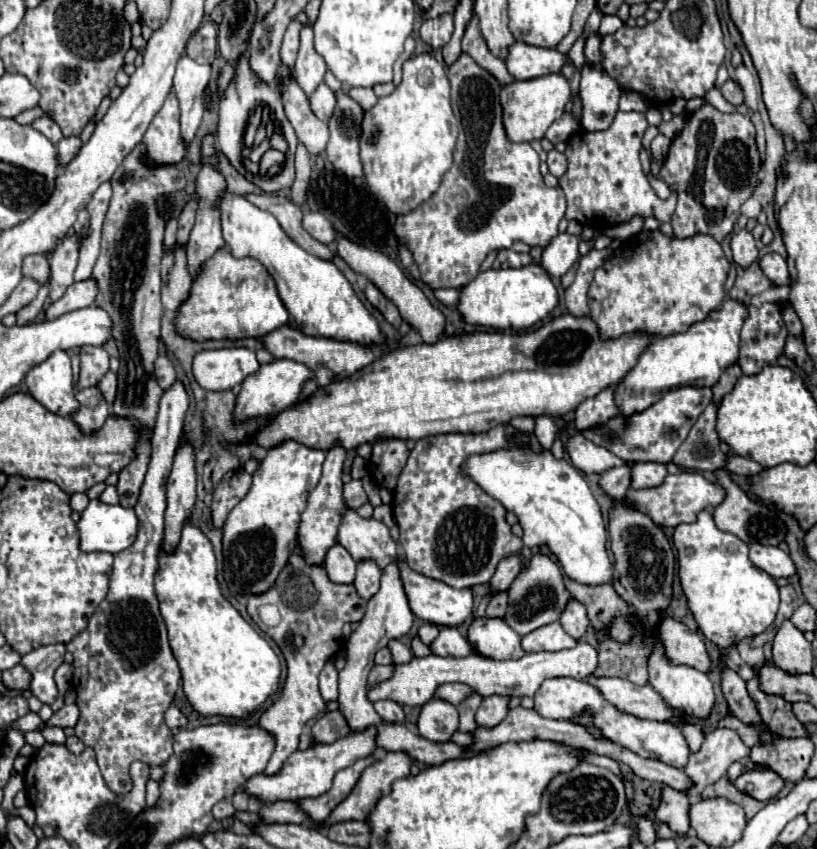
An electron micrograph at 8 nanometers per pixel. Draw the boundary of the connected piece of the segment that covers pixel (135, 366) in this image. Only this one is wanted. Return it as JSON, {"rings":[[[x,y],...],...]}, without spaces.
{"rings":[[[137,144],[135,150],[123,160],[123,164],[115,170],[111,178],[113,196],[111,206],[103,224],[101,238],[101,254],[93,268],[93,278],[99,284],[99,296],[95,306],[111,312],[115,320],[115,342],[119,348],[121,368],[117,398],[111,406],[115,416],[135,418],[141,422],[143,438],[139,440],[135,452],[137,458],[119,472],[117,494],[119,504],[135,506],[143,478],[147,474],[151,442],[149,430],[155,426],[159,398],[163,394],[161,386],[153,376],[153,360],[159,352],[159,322],[163,316],[161,306],[161,258],[163,258],[163,230],[165,220],[155,212],[155,196],[159,192],[177,192],[185,188],[185,176],[177,166],[145,166],[143,162],[143,144]]]}

